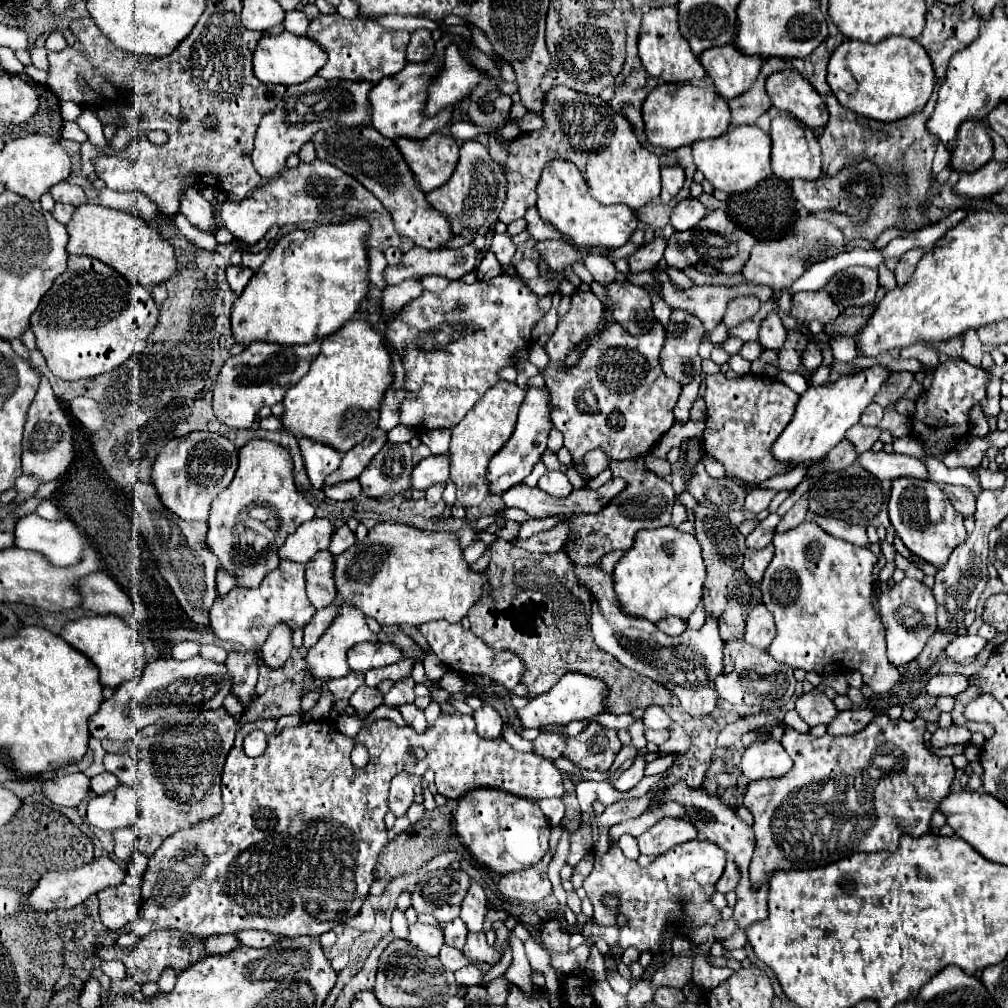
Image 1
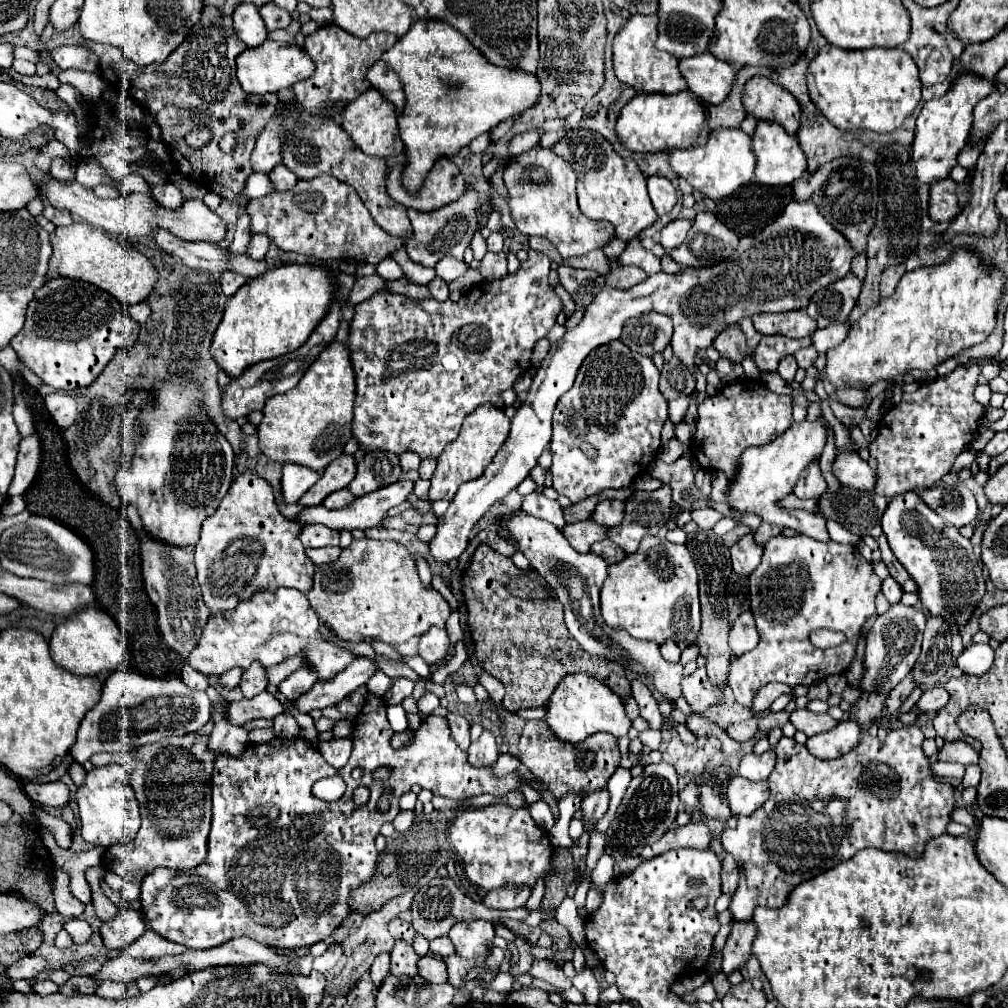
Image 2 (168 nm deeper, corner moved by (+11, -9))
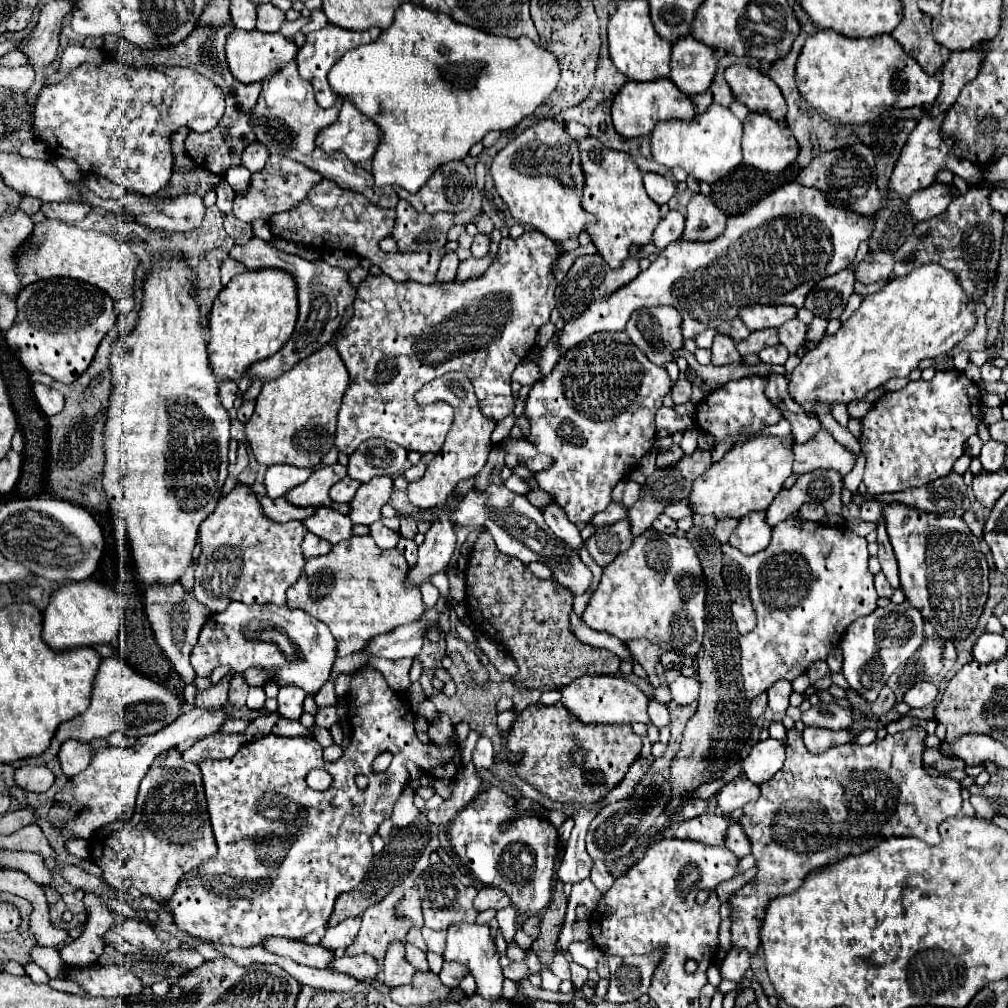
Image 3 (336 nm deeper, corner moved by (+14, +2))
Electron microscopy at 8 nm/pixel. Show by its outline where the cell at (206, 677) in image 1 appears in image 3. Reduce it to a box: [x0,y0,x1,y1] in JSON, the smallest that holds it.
[56,658,186,742]

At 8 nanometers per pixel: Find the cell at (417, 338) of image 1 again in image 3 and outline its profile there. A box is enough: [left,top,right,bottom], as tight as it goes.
[336,232,558,454]

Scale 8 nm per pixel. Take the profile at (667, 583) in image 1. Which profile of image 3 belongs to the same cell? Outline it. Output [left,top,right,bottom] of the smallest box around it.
[582,528,706,656]

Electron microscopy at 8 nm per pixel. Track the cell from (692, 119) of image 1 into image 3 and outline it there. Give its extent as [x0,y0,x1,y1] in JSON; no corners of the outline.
[612,78,696,138]

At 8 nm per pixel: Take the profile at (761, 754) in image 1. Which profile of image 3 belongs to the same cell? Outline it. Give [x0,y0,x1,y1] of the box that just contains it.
[718,778,760,814]

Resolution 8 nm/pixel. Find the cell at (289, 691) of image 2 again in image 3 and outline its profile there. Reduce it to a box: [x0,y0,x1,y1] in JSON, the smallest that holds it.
[278,684,306,720]

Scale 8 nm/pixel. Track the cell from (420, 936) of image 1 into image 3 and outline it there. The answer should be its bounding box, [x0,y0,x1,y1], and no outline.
[382,940,416,988]

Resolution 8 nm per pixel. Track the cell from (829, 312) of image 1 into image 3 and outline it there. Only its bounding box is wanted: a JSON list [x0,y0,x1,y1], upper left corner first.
[738,304,798,330]

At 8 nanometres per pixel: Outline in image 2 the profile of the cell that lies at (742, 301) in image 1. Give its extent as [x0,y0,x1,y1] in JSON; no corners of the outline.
[713,325,749,363]

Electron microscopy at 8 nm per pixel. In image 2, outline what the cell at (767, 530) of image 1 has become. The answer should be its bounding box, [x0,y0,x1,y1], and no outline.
[755,523,777,545]

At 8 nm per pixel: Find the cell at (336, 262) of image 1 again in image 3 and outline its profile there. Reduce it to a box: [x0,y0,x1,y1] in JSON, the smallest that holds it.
[208,268,298,380]

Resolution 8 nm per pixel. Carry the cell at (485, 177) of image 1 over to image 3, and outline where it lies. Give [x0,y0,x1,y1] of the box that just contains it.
[392,200,456,252]

